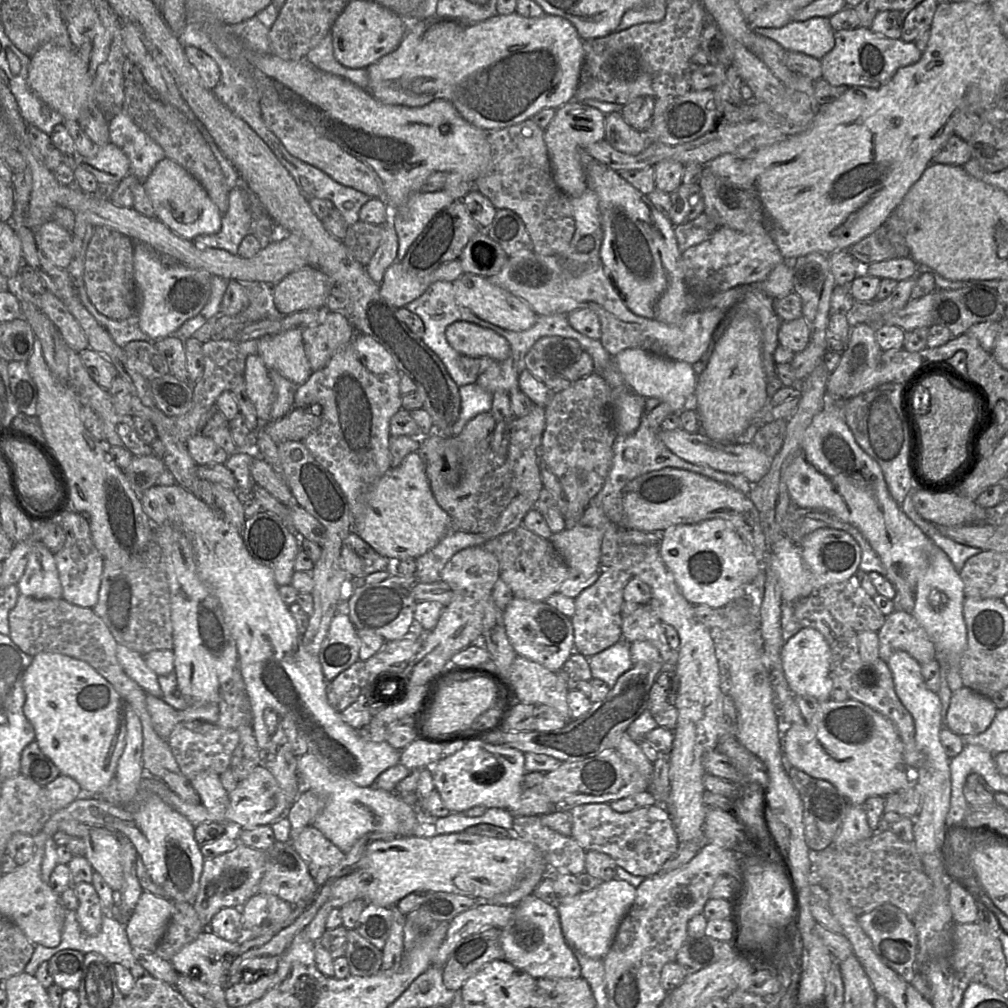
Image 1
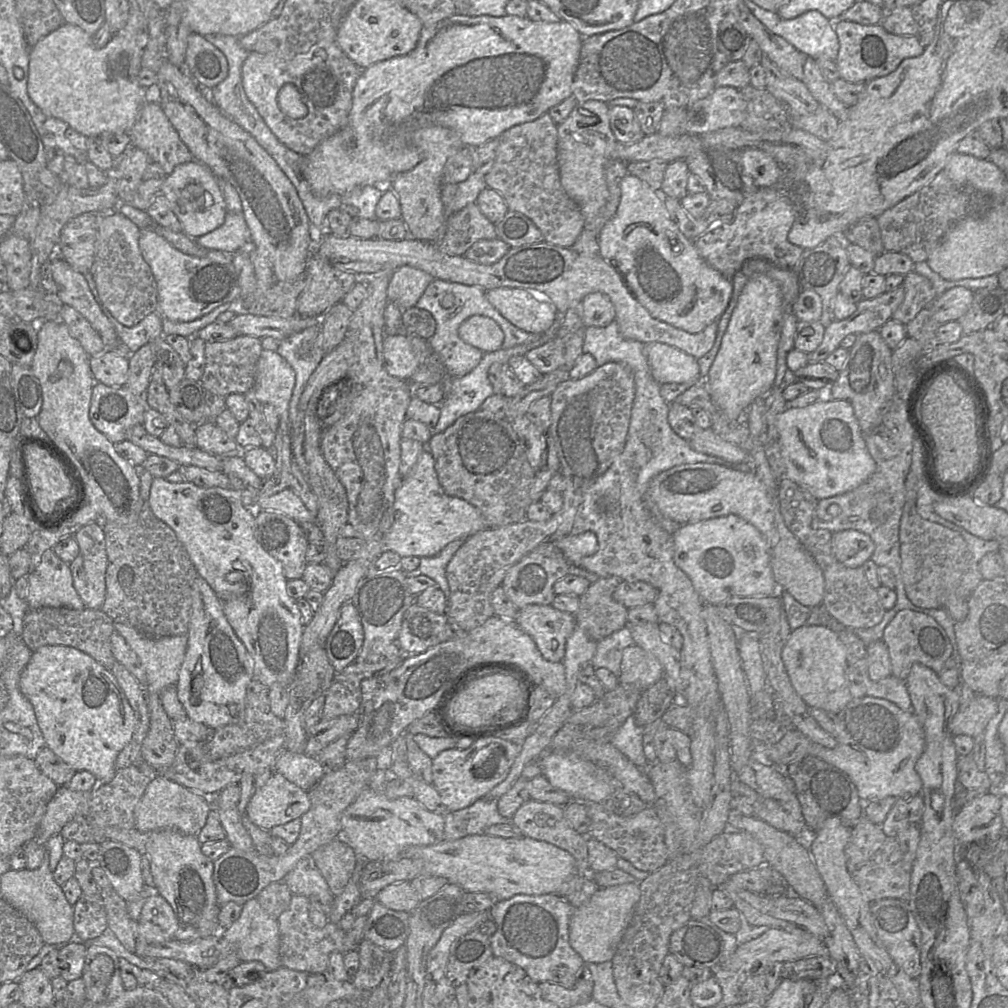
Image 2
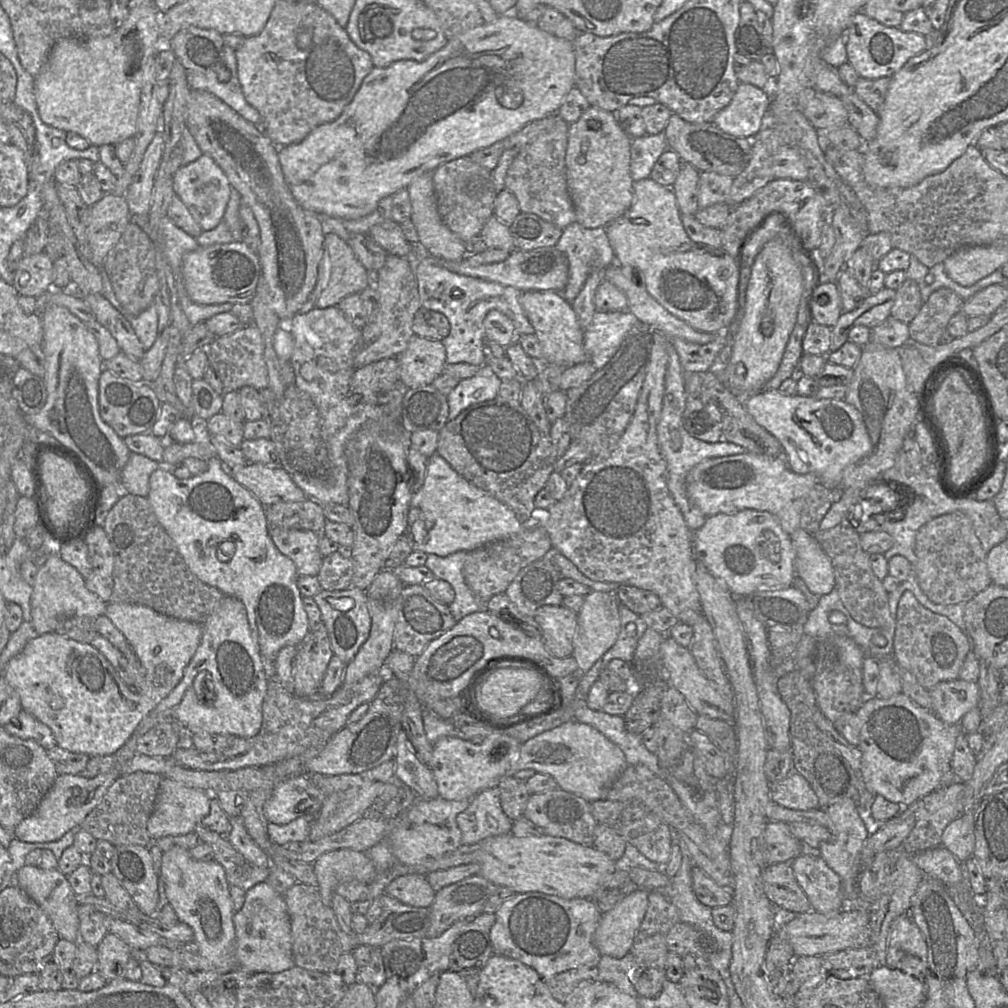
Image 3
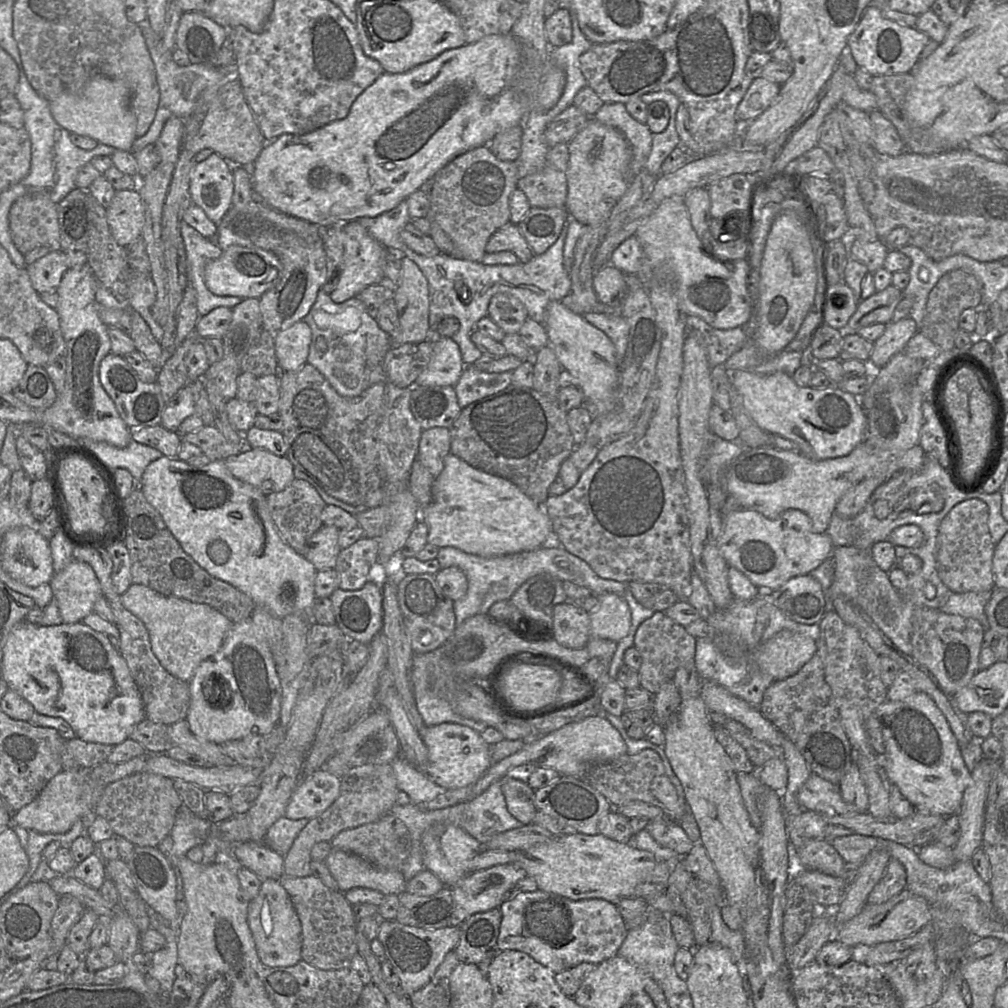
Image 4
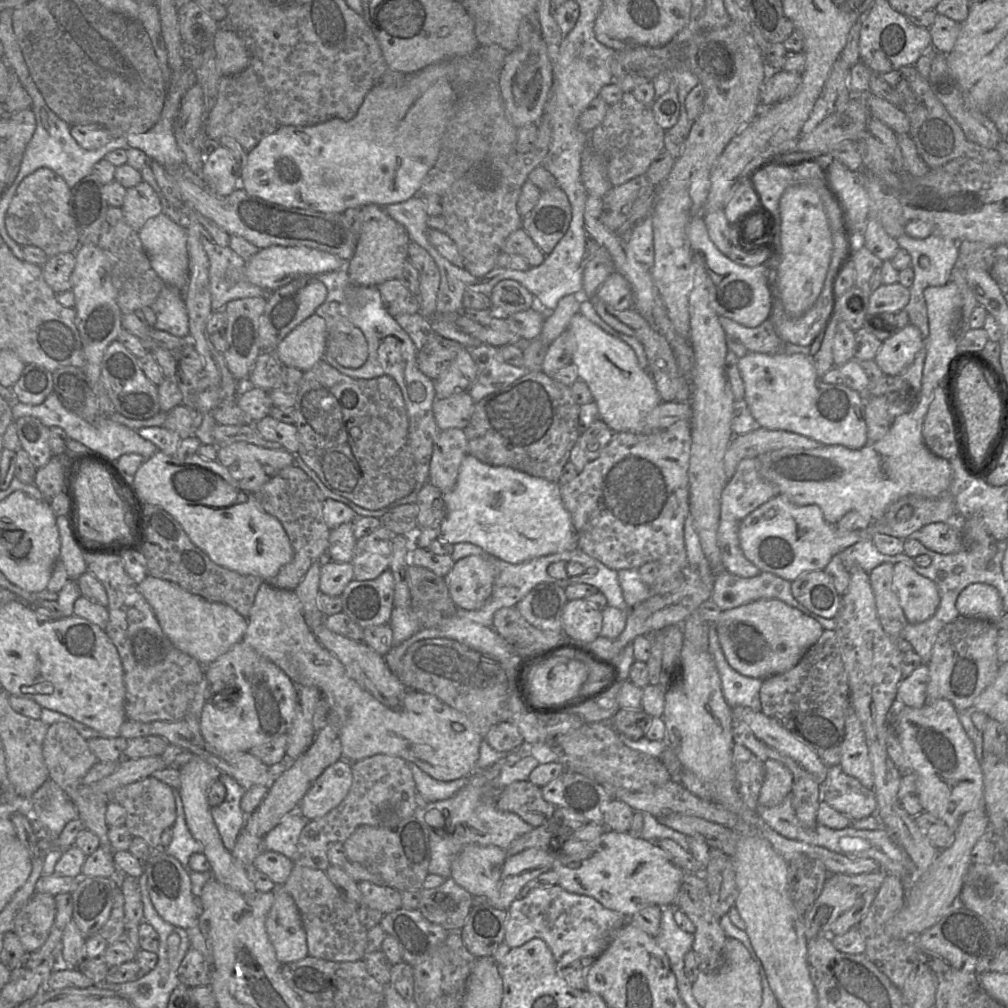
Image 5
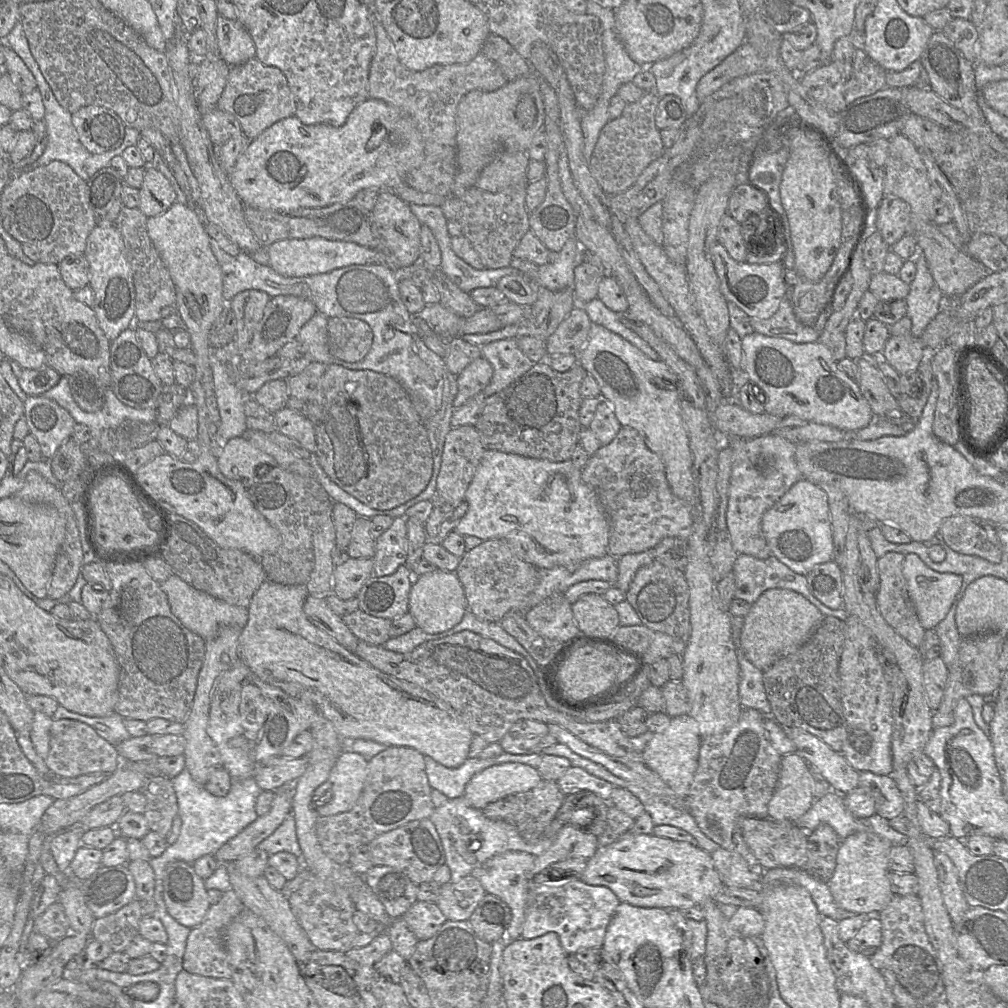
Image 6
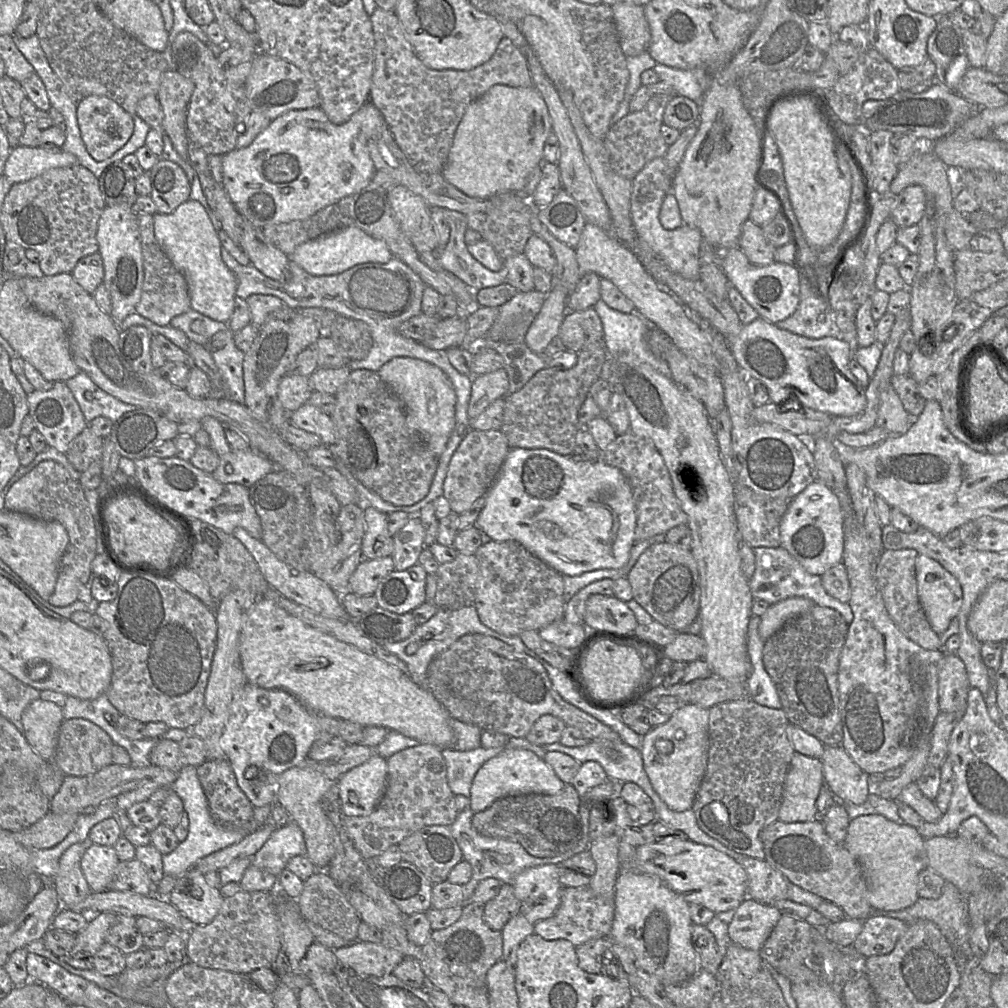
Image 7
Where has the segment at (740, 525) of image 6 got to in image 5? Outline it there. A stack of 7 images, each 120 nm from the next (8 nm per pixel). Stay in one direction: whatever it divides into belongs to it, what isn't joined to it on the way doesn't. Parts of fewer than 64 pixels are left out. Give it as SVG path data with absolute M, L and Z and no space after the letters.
M758 457L743 459L738 464L733 477L728 480L721 496L718 544L722 554L723 567L730 573L743 578L751 578L761 572L745 557L740 547L739 528L746 516L777 494L778 489L776 486L761 476Z

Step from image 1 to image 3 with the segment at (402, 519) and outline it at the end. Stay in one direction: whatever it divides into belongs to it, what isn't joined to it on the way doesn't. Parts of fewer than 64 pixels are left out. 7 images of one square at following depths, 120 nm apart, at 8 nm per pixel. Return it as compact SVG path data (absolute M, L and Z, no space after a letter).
M438 453L427 458L424 483L419 490L414 491L408 511L405 535L411 540L413 551L445 557L457 551L478 549L490 542L515 534L523 528L523 523L518 521L506 504L465 480Z

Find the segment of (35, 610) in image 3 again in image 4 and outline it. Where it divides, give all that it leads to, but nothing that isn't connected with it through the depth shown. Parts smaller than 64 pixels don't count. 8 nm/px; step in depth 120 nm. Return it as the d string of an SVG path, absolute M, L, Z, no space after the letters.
M73 560L55 573L49 583L58 605L62 624L82 622L93 612L95 602L103 596L93 569L84 562Z

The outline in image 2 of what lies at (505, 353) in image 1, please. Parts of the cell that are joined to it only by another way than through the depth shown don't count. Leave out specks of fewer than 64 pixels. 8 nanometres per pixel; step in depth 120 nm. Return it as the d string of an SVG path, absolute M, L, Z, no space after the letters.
M472 316L458 329L459 337L467 344L481 350L484 354L502 348L504 333L490 317Z

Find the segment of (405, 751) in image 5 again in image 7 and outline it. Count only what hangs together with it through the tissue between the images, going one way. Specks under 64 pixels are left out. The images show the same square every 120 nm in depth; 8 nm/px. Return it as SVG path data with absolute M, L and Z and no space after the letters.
M259 599L251 609L241 632L240 660L247 682L261 688L286 690L313 713L362 727L381 726L440 749L452 748L455 741L451 726L453 717L429 690L417 685L399 669L308 626L273 600Z

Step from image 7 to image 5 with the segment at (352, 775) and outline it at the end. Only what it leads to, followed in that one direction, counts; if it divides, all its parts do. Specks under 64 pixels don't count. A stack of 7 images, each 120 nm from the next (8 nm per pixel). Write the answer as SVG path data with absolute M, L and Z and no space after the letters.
M339 759L328 766L301 799L297 811L308 820L320 818L337 807L352 784L352 763Z

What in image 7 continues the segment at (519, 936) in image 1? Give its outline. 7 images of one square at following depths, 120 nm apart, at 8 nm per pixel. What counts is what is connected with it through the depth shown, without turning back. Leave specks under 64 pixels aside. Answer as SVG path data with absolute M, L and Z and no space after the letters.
M590 886L563 887L554 915L534 923L534 933L546 940L566 939L575 947L596 938L608 937L614 913L614 901L597 895Z

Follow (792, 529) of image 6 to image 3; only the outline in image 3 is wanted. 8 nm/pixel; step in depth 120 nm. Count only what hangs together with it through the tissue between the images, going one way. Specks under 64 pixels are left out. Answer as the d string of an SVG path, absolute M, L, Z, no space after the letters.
M745 509L709 516L699 529L692 531L691 540L695 559L723 580L735 598L756 591L784 589L796 578L790 535L769 512Z

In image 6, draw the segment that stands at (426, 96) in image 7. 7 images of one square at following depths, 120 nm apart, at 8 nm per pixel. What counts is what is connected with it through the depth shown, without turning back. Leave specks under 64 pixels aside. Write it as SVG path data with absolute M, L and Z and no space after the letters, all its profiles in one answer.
M370 6L369 10L376 43L369 71L368 97L382 100L407 112L415 120L424 140L424 160L408 173L405 182L420 192L453 196L452 188L457 172L458 105L473 90L492 92L503 87L509 80L500 67L483 54L467 63L438 64L421 71L410 70L398 59L394 45L373 7Z

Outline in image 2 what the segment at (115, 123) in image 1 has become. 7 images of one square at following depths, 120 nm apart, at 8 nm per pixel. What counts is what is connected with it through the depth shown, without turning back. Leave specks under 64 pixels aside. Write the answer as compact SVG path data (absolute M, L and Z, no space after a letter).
M146 101L127 134L130 144L147 153L151 162L158 164L165 175L177 165L194 160L159 104Z

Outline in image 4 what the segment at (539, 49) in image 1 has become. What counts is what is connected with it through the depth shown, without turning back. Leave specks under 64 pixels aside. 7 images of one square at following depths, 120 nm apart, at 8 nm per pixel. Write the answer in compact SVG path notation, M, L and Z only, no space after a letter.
M513 35L485 36L477 42L446 50L406 72L384 72L358 96L343 119L305 134L282 134L268 141L251 167L253 192L273 209L321 228L376 217L420 190L457 156L487 146L503 130L522 125L532 111L553 107L565 83L564 71L551 61L543 72L521 77L521 49Z

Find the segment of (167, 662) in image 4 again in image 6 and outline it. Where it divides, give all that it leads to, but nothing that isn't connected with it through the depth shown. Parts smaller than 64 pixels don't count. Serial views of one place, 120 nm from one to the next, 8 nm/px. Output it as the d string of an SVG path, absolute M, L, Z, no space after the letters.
M176 575L170 576L160 585L168 598L172 613L186 628L206 641L215 637L221 627L232 626L243 629L248 622L247 608L221 601L206 592L194 588Z

